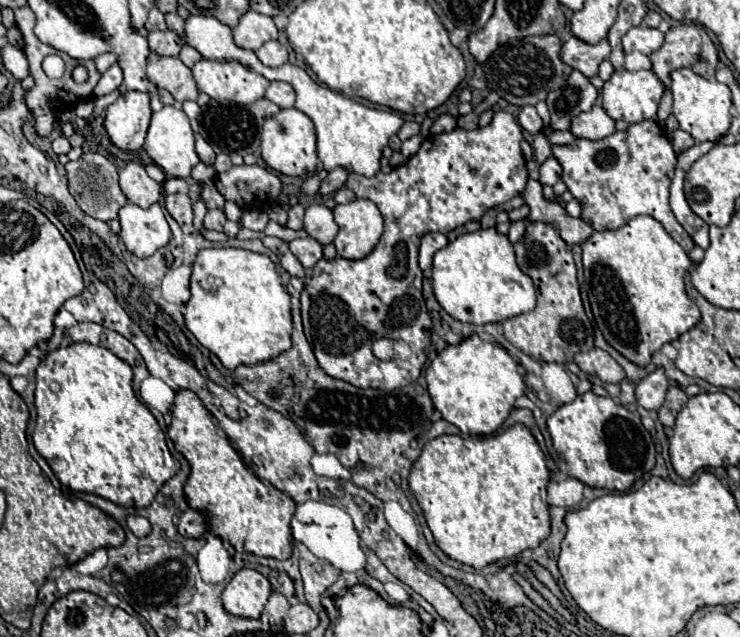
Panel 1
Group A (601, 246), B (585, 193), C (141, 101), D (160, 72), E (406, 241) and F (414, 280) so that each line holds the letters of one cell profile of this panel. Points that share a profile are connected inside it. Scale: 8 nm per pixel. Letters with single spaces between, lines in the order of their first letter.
A
B
C
D
E F

